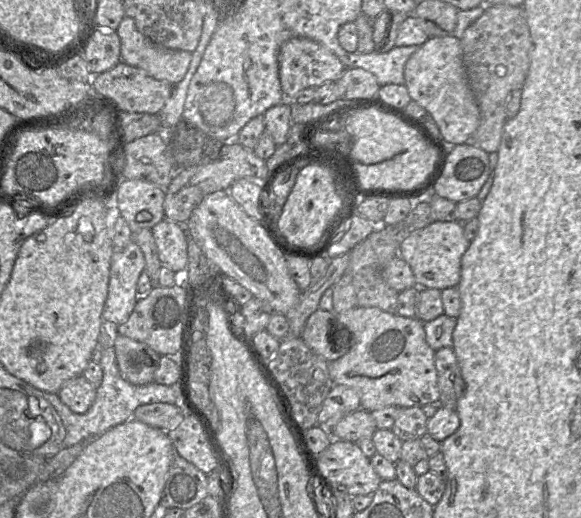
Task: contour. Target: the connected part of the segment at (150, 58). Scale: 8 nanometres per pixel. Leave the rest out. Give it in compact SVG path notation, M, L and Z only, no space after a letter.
M125 16L117 28L121 61L142 69L157 80L180 82L189 68L192 52L163 47L143 35L132 18Z

